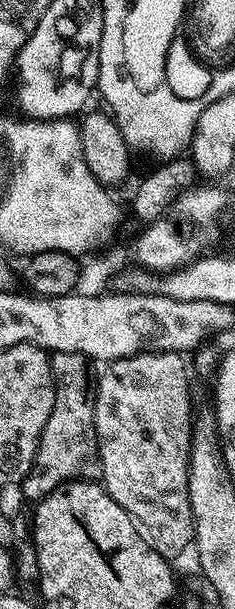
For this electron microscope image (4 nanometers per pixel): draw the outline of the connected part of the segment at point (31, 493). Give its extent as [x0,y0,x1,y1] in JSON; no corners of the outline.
[19,352,101,502]

